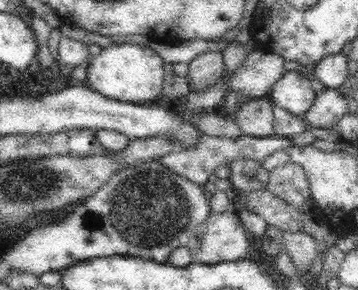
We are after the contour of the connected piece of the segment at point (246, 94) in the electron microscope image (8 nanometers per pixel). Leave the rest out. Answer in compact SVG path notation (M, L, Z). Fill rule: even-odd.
M260 48L252 50L232 73L228 91L236 91L242 100L268 96L271 86L287 72L284 57Z

